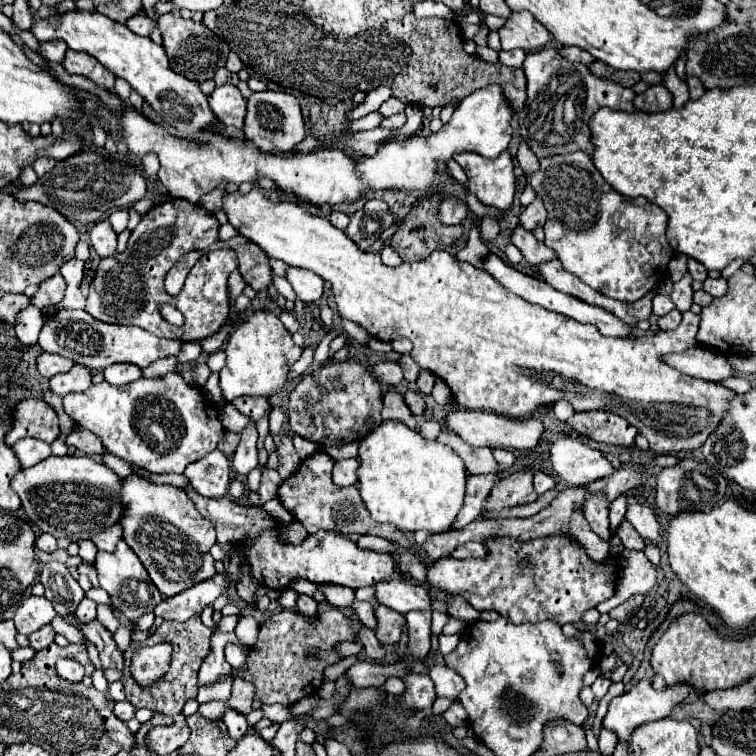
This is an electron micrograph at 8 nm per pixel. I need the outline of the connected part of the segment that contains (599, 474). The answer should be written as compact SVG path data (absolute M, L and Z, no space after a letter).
M560 437L550 445L548 459L556 475L572 487L584 487L586 483L598 481L614 471L600 451L568 437Z

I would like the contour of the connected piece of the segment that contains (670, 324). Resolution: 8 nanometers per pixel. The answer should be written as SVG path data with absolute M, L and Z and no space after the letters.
M674 309L674 311L670 311L668 315L664 315L664 317L658 319L658 327L660 327L662 331L674 329L674 327L678 327L678 325L680 325L680 311L678 311L678 309Z

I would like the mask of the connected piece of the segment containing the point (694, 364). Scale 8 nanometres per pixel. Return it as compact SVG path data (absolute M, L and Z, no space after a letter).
M692 347L684 353L670 353L664 355L662 361L668 367L674 367L676 371L682 371L686 375L704 379L704 381L720 381L724 377L732 377L734 371L726 363L726 359L708 347Z

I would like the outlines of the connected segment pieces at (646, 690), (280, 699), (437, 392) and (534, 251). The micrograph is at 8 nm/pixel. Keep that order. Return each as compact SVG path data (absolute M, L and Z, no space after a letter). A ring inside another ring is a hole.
M640 679L636 685L632 685L626 693L622 693L620 697L614 697L610 701L610 707L608 707L608 713L602 721L602 725L610 731L614 731L618 735L620 741L628 741L632 731L640 725L640 723L648 723L648 721L658 721L658 719L664 719L670 715L670 711L684 703L684 699L690 695L690 693L696 693L696 695L702 695L700 691L696 691L692 685L688 683L674 683L674 685L668 685L664 689L654 689L652 683L648 679Z
M336 607L328 611L320 611L316 619L308 619L298 611L286 609L274 613L260 625L260 635L256 645L250 649L246 659L246 669L238 673L238 677L256 685L256 699L262 703L282 703L290 705L302 697L308 697L318 691L322 685L324 669L336 665L342 655L336 655L336 643L354 641L356 629L350 619ZM310 649L318 649L318 659L308 657Z
M438 377L438 379L436 379L436 383L434 383L434 389L432 389L432 397L434 397L434 401L444 405L444 403L448 401L448 393L450 393L448 385Z
M520 225L512 231L512 245L516 245L520 249L520 253L524 255L524 259L530 265L540 265L540 263L556 259L556 255L554 255L552 249L548 249L542 241L538 241L532 233L528 233Z

